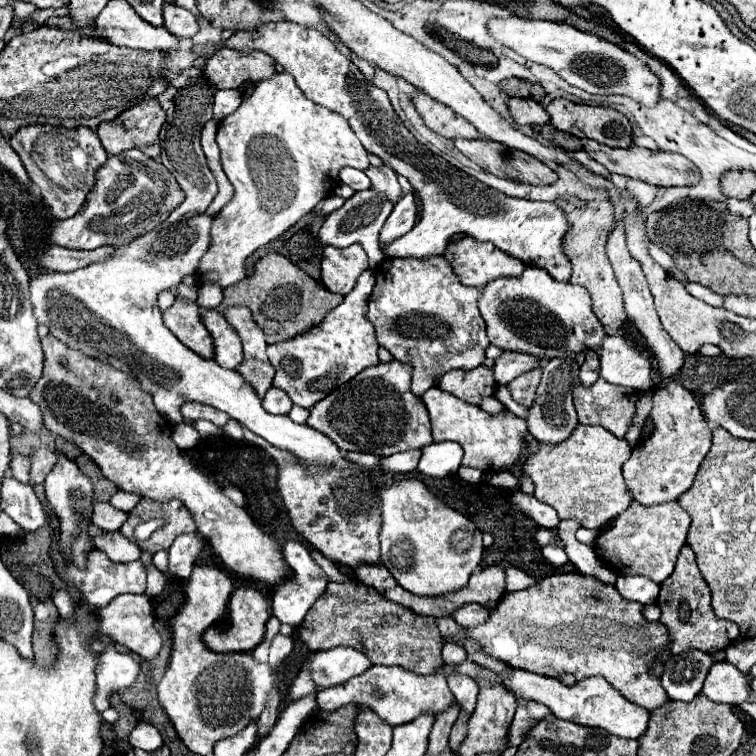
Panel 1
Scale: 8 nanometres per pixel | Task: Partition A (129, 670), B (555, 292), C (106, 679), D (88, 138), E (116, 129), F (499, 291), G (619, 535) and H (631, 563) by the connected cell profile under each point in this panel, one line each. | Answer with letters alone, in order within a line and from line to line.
A C
B F
D
E
G H

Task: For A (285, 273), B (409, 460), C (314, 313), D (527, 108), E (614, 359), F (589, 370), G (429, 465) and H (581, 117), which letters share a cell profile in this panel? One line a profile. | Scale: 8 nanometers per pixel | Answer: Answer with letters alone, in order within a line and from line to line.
A C
B
D
E
F
G
H

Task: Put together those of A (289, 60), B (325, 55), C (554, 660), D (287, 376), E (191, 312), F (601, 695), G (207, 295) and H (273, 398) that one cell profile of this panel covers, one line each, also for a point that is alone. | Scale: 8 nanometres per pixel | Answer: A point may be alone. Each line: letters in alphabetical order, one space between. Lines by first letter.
A B
C
D
E
F
G
H

